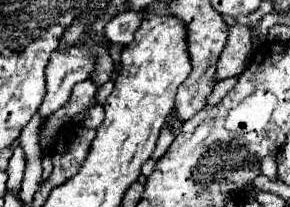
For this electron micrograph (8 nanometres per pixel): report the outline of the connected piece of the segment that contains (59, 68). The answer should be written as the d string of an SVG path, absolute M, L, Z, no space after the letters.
M82 39L70 47L66 53L56 49L50 57L46 67L46 97L40 105L40 113L48 117L50 113L58 111L72 93L72 87L90 77L96 57L92 55L90 47L82 47Z

